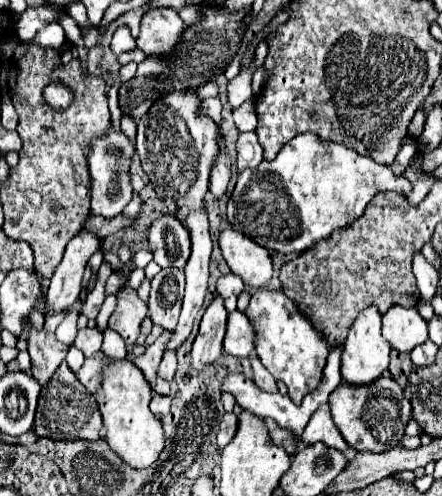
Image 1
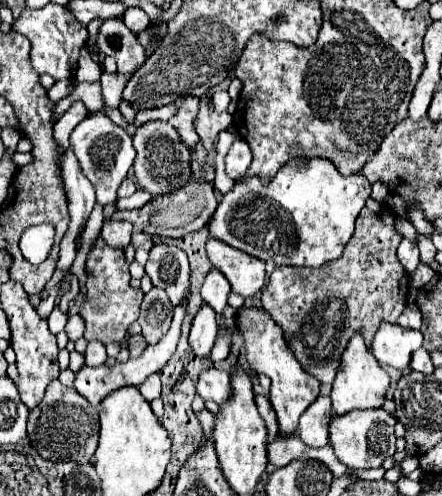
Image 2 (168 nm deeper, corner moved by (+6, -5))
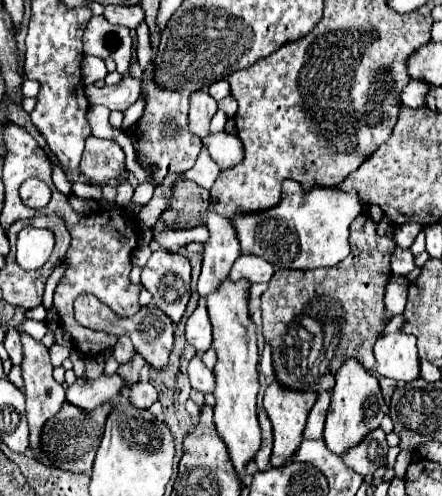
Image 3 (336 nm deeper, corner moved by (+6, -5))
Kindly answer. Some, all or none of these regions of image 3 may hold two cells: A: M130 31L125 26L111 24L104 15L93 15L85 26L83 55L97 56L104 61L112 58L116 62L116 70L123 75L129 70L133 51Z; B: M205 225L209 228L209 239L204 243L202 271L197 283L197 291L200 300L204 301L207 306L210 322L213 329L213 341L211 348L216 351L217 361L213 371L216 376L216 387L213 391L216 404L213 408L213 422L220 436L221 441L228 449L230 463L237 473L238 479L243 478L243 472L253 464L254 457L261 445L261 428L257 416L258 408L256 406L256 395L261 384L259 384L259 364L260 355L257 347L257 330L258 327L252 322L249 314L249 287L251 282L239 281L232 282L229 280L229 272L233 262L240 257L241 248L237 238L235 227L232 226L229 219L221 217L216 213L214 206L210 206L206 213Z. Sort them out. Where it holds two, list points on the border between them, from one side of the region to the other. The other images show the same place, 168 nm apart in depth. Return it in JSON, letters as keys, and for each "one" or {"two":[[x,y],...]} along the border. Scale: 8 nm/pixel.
{"A":"one","B":{"two":[[228,279],[215,291],[202,300]]}}

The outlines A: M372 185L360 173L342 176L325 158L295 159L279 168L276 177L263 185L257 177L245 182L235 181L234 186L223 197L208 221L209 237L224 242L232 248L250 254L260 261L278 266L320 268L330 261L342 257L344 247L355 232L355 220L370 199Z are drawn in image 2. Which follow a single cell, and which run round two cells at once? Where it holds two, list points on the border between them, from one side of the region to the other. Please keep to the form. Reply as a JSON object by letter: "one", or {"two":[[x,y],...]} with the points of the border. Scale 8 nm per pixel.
{"A":"one"}

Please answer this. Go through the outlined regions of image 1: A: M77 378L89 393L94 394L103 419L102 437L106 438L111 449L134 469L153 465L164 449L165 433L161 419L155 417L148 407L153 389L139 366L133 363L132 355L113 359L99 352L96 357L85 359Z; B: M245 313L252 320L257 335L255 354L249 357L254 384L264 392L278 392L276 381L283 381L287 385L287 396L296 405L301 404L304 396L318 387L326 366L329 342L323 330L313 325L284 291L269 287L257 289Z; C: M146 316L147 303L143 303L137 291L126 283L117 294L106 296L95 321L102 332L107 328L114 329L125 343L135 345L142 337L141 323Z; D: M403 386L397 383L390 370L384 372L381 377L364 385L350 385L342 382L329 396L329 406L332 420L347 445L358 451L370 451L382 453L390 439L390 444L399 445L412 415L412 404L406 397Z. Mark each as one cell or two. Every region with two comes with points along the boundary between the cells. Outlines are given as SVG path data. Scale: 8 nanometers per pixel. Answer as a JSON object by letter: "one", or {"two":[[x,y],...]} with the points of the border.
{"A":{"two":[[96,356],[103,365],[100,371],[99,385],[93,393]]},"B":{"two":[[255,354],[261,364],[277,379]]},"C":{"two":[[117,294],[115,306],[107,321],[108,327]]},"D":"one"}

